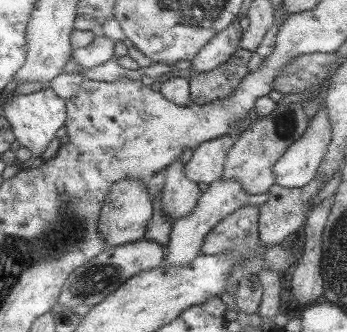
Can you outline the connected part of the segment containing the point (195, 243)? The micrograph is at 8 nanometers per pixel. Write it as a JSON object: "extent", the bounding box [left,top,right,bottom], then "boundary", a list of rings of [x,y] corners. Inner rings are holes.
{"extent":[164,178,268,268],"boundary":[[[237,178],[233,180],[219,180],[209,184],[208,190],[202,195],[195,211],[181,219],[175,219],[172,224],[171,240],[166,248],[168,256],[164,263],[168,268],[185,267],[197,256],[200,256],[201,246],[204,244],[207,234],[221,220],[229,217],[239,208],[245,206],[261,206],[268,200],[268,194],[247,195],[244,194],[244,187]]]}

